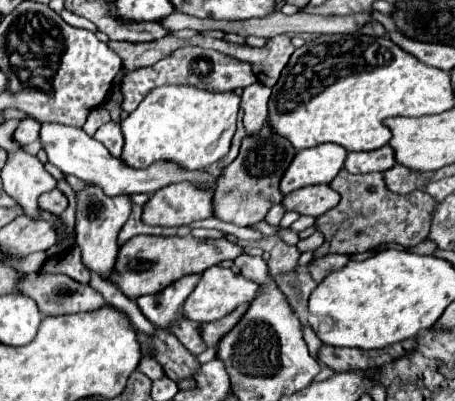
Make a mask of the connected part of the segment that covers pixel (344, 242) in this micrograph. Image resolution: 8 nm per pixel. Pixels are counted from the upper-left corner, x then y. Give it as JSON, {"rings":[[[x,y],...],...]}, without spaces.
{"rings":[[[342,169],[334,177],[330,187],[334,187],[334,191],[342,195],[342,199],[334,209],[326,211],[322,217],[316,219],[318,231],[322,231],[326,237],[324,245],[316,249],[314,253],[316,257],[326,253],[344,253],[344,255],[364,253],[390,241],[404,247],[412,247],[424,241],[430,233],[432,215],[438,207],[438,201],[424,191],[396,195],[386,189],[382,173],[352,175],[346,173],[346,169]]]}

